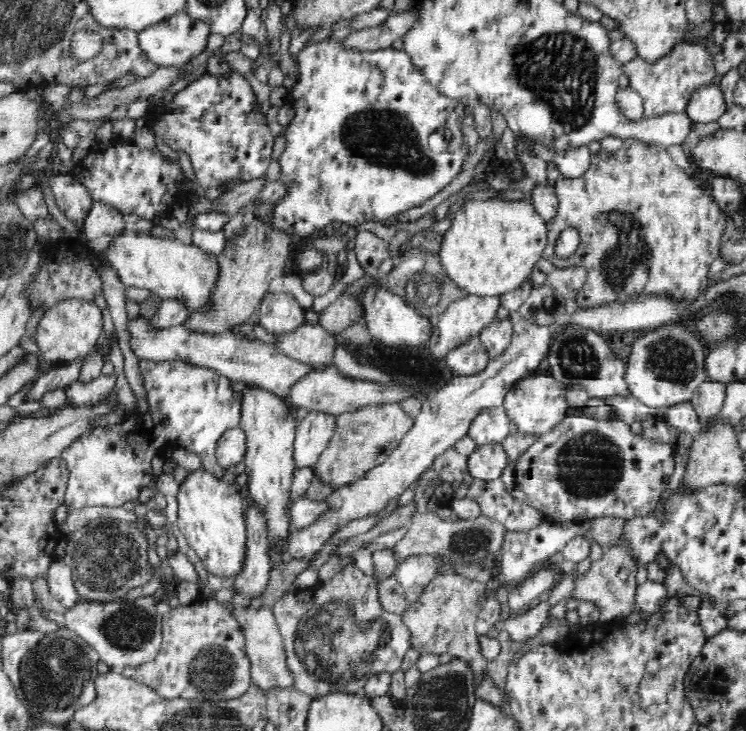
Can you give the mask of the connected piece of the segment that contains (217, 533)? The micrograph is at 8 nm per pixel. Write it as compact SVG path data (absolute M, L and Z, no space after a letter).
M206 470L190 471L178 492L178 528L212 576L230 580L242 574L248 552L245 505L236 484L228 484Z

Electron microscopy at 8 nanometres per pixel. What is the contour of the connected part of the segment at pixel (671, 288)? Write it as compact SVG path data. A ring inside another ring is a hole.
M627 138L622 143L622 146L614 152L608 152L601 149L599 152L591 154L591 166L588 172L581 178L566 179L562 176L558 177L556 183L553 184L555 194L559 199L558 215L552 223L548 223L548 241L547 248L544 250L542 257L554 263L558 267L569 267L574 265L582 265L588 269L588 276L586 276L586 284L582 290L575 297L577 305L583 308L592 308L599 304L606 302L626 302L626 300L644 298L648 294L658 294L658 292L669 292L669 296L673 296L675 300L694 300L702 289L708 286L708 274L712 261L720 261L720 248L722 248L722 236L724 236L724 229L726 228L726 217L729 213L722 211L716 202L712 199L709 190L702 190L696 180L690 178L686 172L677 166L672 161L666 148L660 145L652 145L642 142L637 138ZM567 229L574 229L580 235L580 244L574 254L567 257L560 257L556 255L556 244L560 239L560 234Z

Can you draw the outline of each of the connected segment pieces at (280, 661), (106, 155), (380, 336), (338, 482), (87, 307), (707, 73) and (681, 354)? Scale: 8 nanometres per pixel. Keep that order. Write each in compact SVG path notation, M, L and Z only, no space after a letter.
M263 604L258 609L251 607L234 610L234 615L240 621L244 635L246 635L247 654L251 663L251 683L264 694L272 690L297 690L295 675L290 671L284 640L276 624L273 611Z
M133 140L111 141L110 146L100 148L94 144L86 157L75 165L74 173L86 186L93 201L116 208L120 214L138 216L152 220L164 214L164 202L168 202L170 192L178 194L178 182L182 176L178 161L171 162L162 151L140 148Z
M373 285L364 289L361 302L365 304L366 326L370 334L376 339L380 346L426 346L432 336L432 322L428 317L421 316L413 308L393 292L383 286Z
M374 403L355 411L337 415L334 430L328 447L319 456L313 472L326 483L338 488L365 477L370 469L384 464L403 442L406 432L414 426L416 416L406 412L402 403Z
M78 299L64 301L47 311L36 326L35 341L44 360L53 364L84 359L104 336L104 316L102 308L96 304Z
M706 36L693 37L692 40L682 38L655 61L648 61L636 54L630 62L622 64L622 73L628 76L629 87L643 98L645 116L656 117L666 113L686 112L694 90L712 85L717 72L706 42Z
M691 325L660 326L635 339L626 363L626 381L632 396L649 407L667 409L692 400L694 391L708 380L704 368L705 346Z

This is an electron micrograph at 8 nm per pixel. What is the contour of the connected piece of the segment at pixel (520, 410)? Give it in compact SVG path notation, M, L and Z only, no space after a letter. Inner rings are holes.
M536 372L528 378L518 382L504 398L504 408L513 422L513 428L524 434L536 437L554 430L569 413L566 398L566 388L548 373Z

